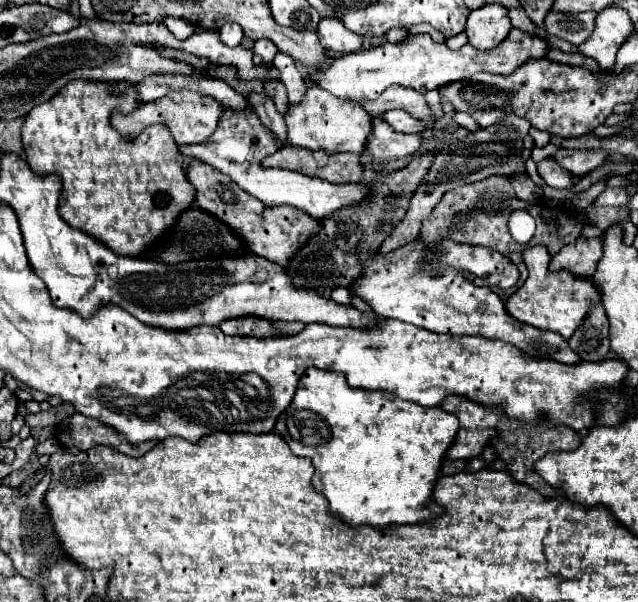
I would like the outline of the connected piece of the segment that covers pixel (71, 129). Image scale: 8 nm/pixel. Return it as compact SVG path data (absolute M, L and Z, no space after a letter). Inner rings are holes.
M74 79L68 81L68 85L64 85L64 89L60 89L60 93L50 97L46 103L36 105L22 125L22 143L30 167L40 175L58 173L62 177L60 215L64 221L84 233L90 233L100 243L124 257L132 257L132 253L140 253L148 241L156 241L156 237L160 237L160 233L164 233L164 229L176 221L180 211L188 209L194 201L194 189L182 167L184 157L166 125L148 125L134 139L120 137L120 133L112 127L112 111L128 115L140 105L142 101L136 97L136 87L128 81L108 83Z

